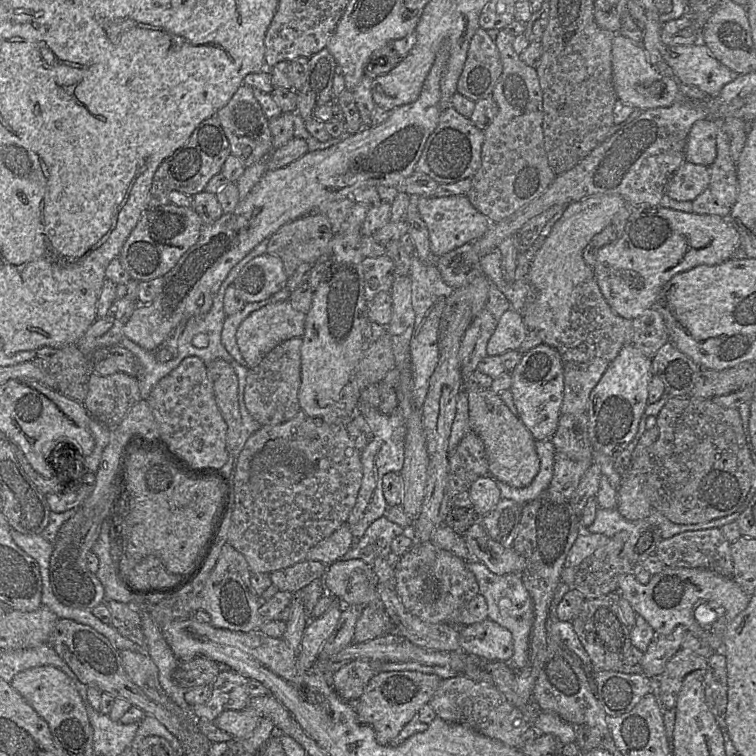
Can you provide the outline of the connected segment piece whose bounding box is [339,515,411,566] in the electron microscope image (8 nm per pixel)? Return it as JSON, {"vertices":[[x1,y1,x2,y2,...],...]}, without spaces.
{"vertices":[[383,515,382,517,375,520,365,531,363,536,359,539,356,546,351,546,350,550,346,552,339,560,351,560,351,559,361,559,369,564,372,564,376,557,378,556,389,556,391,552,391,543,395,537,402,534,405,529,411,529,411,528,404,528,403,526,400,526,397,523,394,523,390,521,386,515]]}

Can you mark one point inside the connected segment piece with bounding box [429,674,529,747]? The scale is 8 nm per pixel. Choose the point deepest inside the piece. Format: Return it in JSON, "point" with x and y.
{"point":[459,699]}

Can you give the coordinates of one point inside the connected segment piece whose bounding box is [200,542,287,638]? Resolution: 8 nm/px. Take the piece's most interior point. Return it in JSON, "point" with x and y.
{"point":[228,597]}

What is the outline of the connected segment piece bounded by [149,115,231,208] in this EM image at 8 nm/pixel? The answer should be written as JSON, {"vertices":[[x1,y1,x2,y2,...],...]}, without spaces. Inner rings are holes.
{"vertices":[[213,115,203,120,187,142,164,159,157,168,150,188,149,208,170,203,168,195,174,190,191,196,204,191,208,181,222,171,230,154,230,144,218,117]]}

